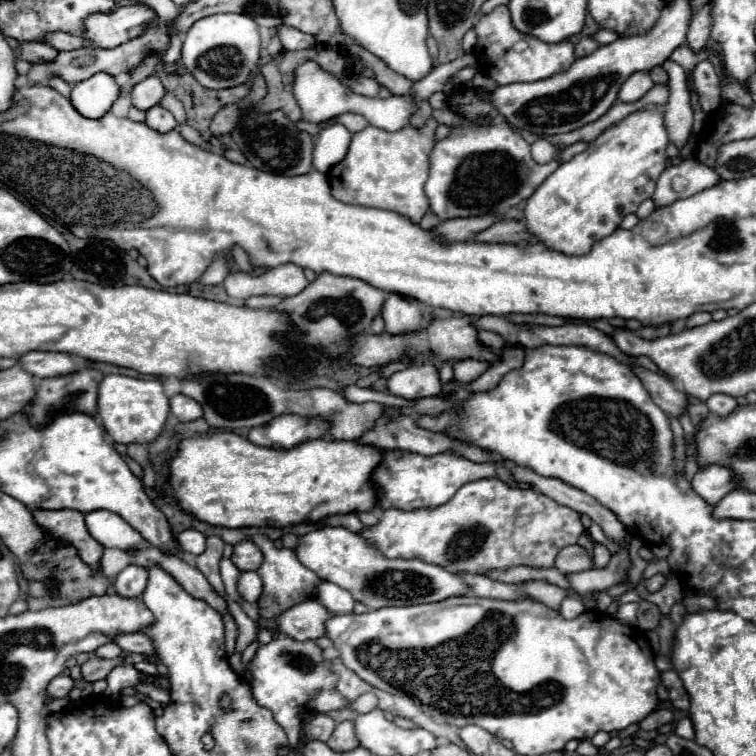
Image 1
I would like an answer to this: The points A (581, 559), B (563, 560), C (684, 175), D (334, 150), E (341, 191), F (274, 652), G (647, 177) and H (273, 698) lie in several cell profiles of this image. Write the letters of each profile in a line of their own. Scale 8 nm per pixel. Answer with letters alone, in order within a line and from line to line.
A B
C
D
E
F H
G

